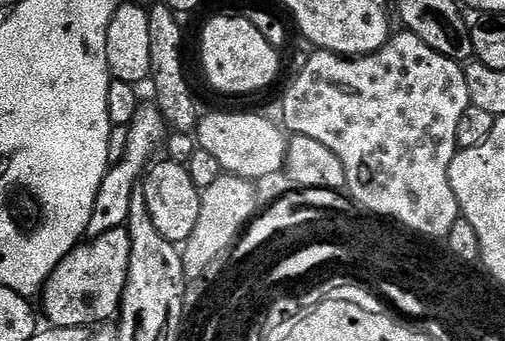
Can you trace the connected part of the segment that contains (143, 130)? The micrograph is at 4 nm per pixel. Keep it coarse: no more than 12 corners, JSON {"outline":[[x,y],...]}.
{"outline":[[141,104],[125,155],[94,196],[89,235],[127,223],[134,192],[165,145],[155,104]]}

